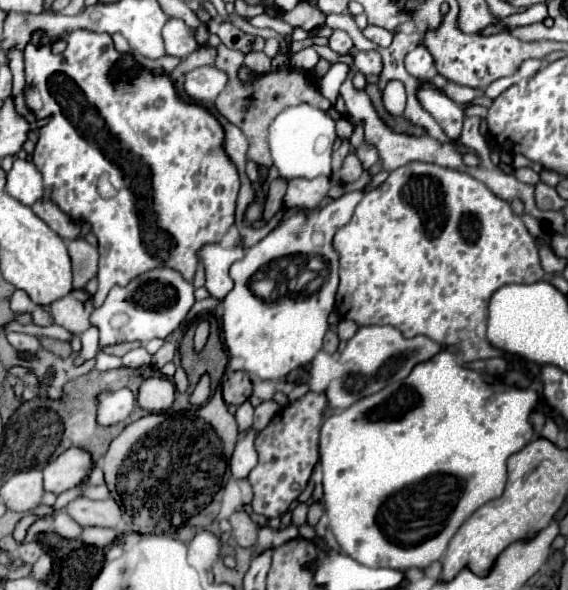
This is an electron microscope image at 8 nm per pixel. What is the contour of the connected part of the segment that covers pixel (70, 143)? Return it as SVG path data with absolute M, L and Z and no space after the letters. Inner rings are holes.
M73 30L73 32L63 32L55 38L51 38L49 42L41 40L41 32L33 32L29 44L25 46L25 78L33 80L43 108L35 112L35 116L39 120L47 120L45 126L39 128L39 138L33 150L33 164L37 166L37 170L43 174L43 196L51 198L69 218L79 220L79 222L87 222L91 226L91 232L97 236L99 242L99 274L97 274L97 282L99 288L93 296L95 306L99 308L107 296L107 292L111 290L111 286L119 284L119 286L127 286L133 278L139 278L141 274L155 270L155 268L171 268L177 270L187 282L193 282L195 270L199 266L199 250L205 244L217 244L225 232L229 230L229 226L235 222L235 202L237 202L237 192L239 192L239 174L235 164L231 162L231 158L225 152L225 130L221 126L221 122L213 116L211 110L207 110L205 106L199 104L191 104L185 102L175 88L175 82L171 80L171 76L167 74L153 74L149 68L139 68L135 76L131 76L131 68L119 70L119 60L121 60L121 52L115 50L113 40L109 34L99 34L99 32L91 32L91 30ZM57 40L67 42L67 48L61 54L53 54L53 44ZM119 72L119 78L113 80L113 74ZM107 172L111 178L111 184L117 188L117 194L113 198L103 198L97 190L97 180L99 176Z

